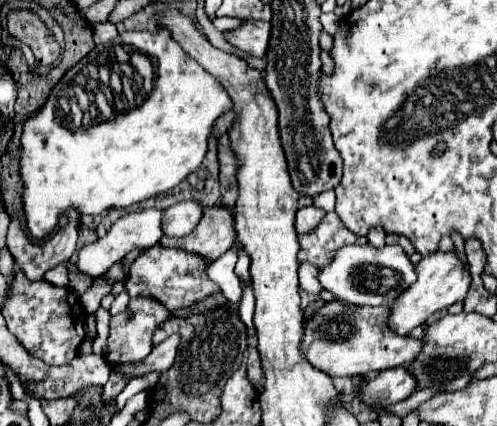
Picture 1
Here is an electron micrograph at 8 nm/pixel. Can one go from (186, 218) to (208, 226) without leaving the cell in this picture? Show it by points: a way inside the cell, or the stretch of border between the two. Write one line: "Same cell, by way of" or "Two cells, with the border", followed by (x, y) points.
Two cells, with the border (164, 236), (179, 238), (187, 236), (189, 235), (189, 233), (192, 233), (194, 231), (194, 228), (199, 224), (199, 221), (203, 218), (204, 208)

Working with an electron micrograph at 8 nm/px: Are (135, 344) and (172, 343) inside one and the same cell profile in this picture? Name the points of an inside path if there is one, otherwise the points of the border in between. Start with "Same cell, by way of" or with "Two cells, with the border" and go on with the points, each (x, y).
Two cells, with the border (109, 365), (139, 363), (139, 361), (147, 358), (156, 342)

